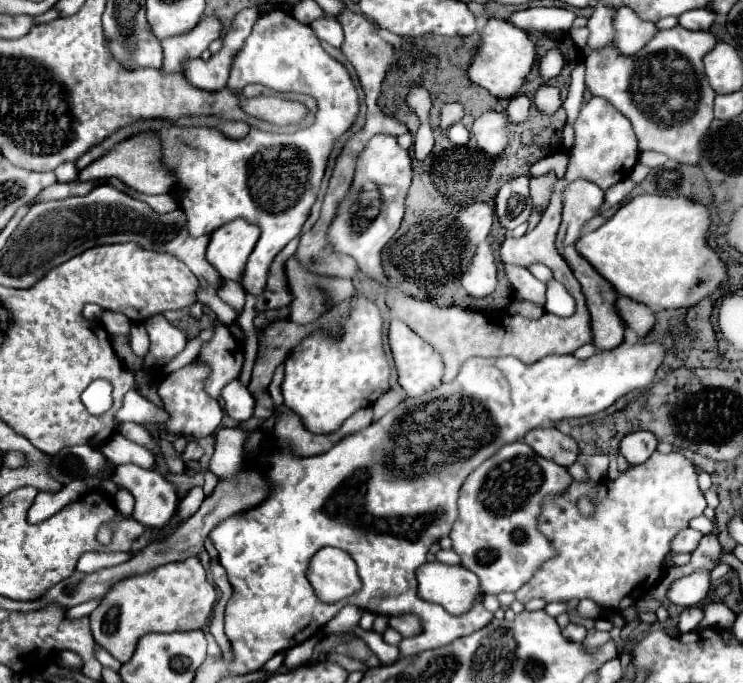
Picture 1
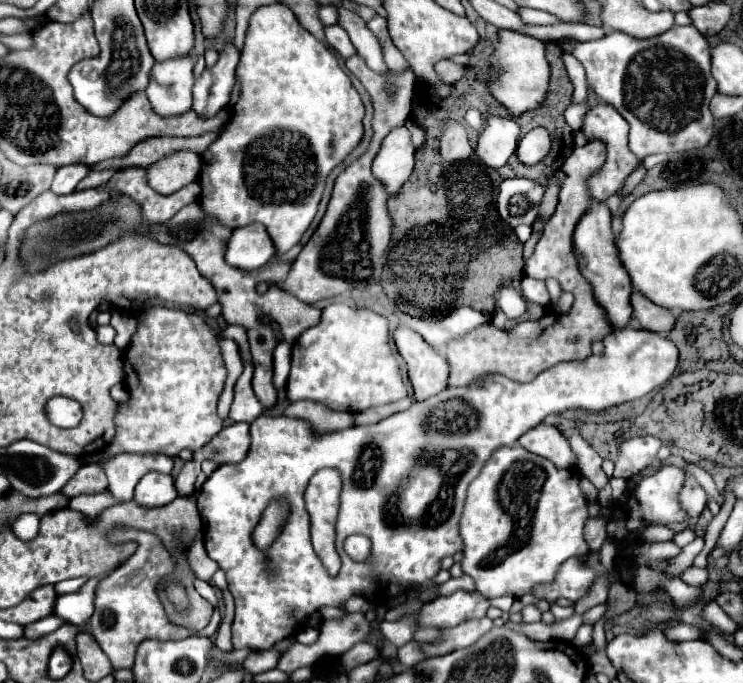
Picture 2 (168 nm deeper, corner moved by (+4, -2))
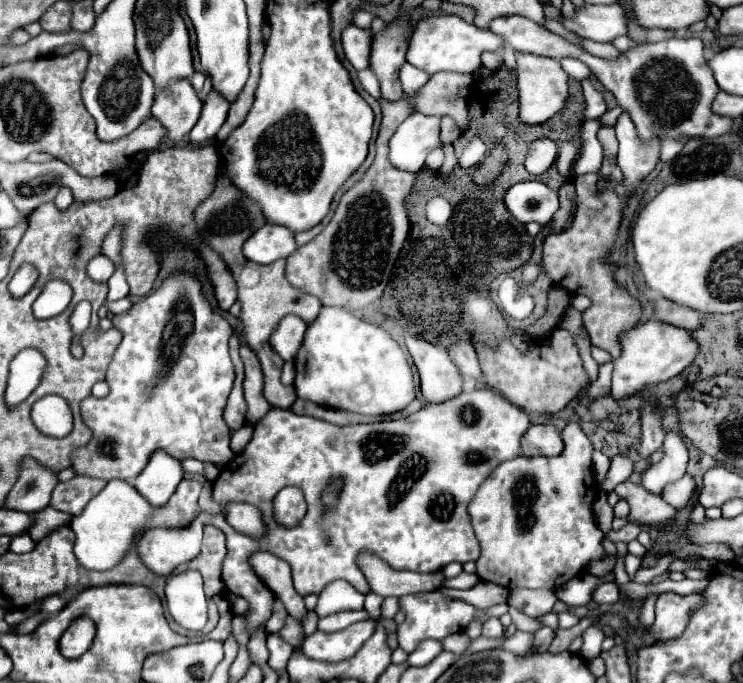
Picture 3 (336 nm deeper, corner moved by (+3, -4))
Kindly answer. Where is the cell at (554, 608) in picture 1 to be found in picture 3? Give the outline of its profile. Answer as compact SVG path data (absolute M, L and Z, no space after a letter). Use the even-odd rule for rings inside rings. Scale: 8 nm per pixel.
M543 626L534 634L534 644L526 655L532 656L533 654L546 652L554 638L555 631L548 626Z

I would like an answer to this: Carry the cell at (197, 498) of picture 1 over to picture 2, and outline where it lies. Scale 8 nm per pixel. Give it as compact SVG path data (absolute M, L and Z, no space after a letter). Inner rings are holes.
M92 578L82 586L80 592L58 596L54 602L52 616L58 616L66 622L82 626L94 610L94 588L98 582L100 582L100 578Z

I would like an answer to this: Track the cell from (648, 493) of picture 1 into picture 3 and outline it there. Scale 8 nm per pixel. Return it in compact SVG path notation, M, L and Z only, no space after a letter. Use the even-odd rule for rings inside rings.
M669 432L665 436L663 444L663 460L659 464L651 464L649 470L643 474L643 488L647 488L651 494L661 496L663 488L671 482L677 482L685 476L685 468L689 462L689 454L685 448L685 442L679 432Z

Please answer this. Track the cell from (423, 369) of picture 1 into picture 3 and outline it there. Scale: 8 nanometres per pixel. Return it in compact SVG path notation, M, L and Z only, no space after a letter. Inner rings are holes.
M411 334L405 336L405 344L417 366L421 392L427 402L445 402L461 392L461 374L447 350Z

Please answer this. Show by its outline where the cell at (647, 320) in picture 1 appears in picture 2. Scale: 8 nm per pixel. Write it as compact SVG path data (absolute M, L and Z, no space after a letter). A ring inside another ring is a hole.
M638 292L632 294L632 308L634 308L634 318L646 330L670 332L674 328L676 312L662 308L662 306L656 306L644 294L638 294Z

